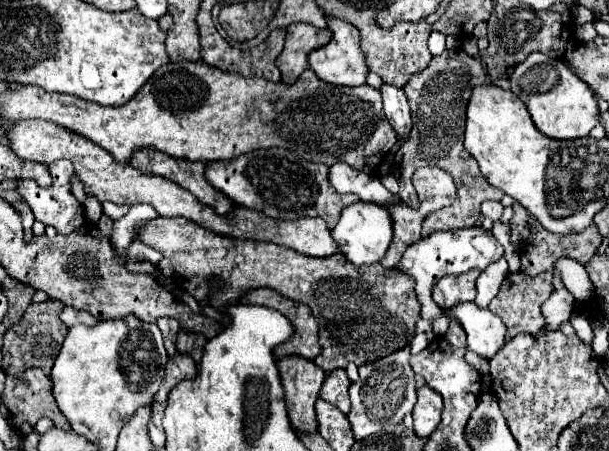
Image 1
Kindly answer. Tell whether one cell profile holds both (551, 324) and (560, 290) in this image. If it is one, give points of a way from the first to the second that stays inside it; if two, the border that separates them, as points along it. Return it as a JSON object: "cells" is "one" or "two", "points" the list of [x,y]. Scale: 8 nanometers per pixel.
{"cells":"one","points":[[556,307]]}

